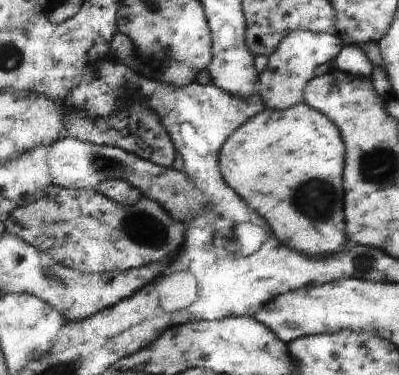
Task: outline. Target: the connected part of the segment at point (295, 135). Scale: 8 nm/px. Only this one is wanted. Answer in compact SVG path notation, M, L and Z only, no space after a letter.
M305 103L289 110L267 107L229 138L220 154L220 163L229 186L270 222L282 243L329 262L331 256L344 253L350 243L345 214L347 158L347 143L339 126Z

